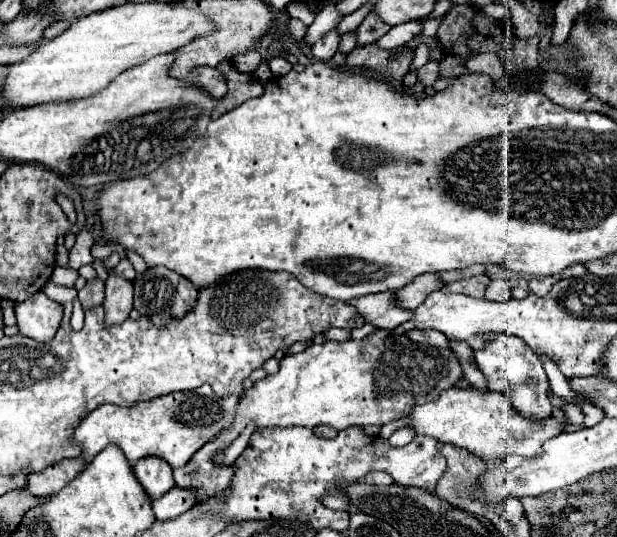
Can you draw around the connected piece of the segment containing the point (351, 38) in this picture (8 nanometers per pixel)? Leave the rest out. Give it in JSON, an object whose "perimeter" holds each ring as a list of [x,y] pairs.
{"perimeter":[[[356,30],[346,32],[346,34],[342,36],[342,40],[340,40],[340,52],[350,54],[354,48],[356,48]]]}

